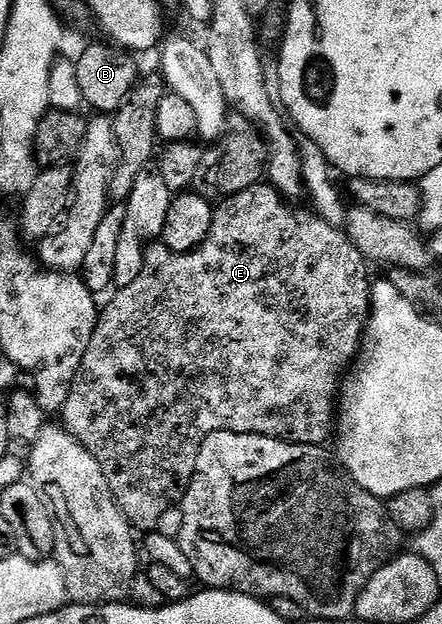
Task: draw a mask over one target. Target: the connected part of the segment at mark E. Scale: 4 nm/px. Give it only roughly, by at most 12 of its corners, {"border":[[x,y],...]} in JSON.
{"border":[[268,183],[144,250],[66,395],[133,530],[323,446],[370,265]]}

